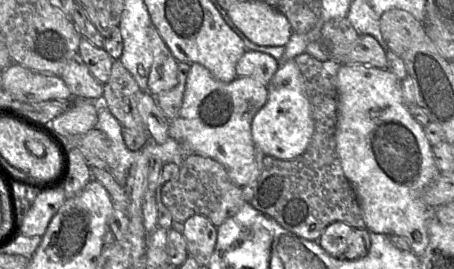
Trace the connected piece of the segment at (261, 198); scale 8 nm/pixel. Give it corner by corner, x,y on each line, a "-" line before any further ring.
305,52
296,56
294,61
303,77
310,102
314,133
305,152
295,159
283,160
265,155
263,169
249,203
285,229
311,241
318,242
325,228
336,221
344,222
353,229
366,229
358,198
344,175
336,152
340,64
332,60
320,61

